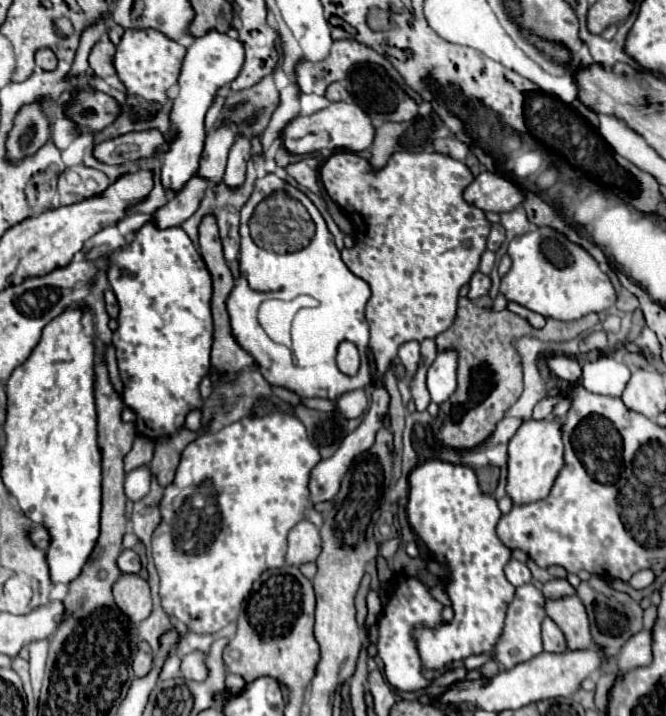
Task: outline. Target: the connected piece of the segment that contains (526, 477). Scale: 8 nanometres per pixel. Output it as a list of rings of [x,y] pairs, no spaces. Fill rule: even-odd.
[[[555,420],[523,422],[517,434],[509,440],[509,460],[507,460],[507,496],[515,506],[531,504],[547,498],[559,470],[563,468],[563,442],[561,426]]]

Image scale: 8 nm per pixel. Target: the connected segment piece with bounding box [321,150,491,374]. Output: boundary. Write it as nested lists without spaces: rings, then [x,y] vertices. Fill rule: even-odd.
[[[434,151],[395,152],[387,166],[379,172],[373,172],[369,162],[353,152],[337,152],[321,166],[321,180],[331,200],[337,202],[345,212],[351,212],[353,222],[365,224],[357,230],[355,246],[341,250],[341,258],[345,266],[355,276],[363,278],[371,288],[371,298],[365,310],[371,330],[369,348],[375,356],[377,372],[383,374],[403,342],[435,338],[451,326],[455,320],[459,290],[477,270],[481,254],[487,248],[491,226],[479,208],[469,206],[463,200],[465,186],[473,182],[469,168],[459,160]]]

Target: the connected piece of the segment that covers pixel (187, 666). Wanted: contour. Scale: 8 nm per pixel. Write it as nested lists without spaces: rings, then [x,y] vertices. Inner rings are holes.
[[[191,652],[181,658],[181,674],[187,680],[203,682],[209,676],[209,670],[205,666],[205,654],[203,652]]]

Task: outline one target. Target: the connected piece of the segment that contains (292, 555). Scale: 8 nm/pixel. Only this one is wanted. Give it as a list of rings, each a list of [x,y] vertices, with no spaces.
[[[297,522],[289,536],[287,536],[287,554],[285,554],[285,562],[289,566],[301,566],[307,562],[315,562],[315,558],[321,552],[321,536],[319,530],[309,522]]]

